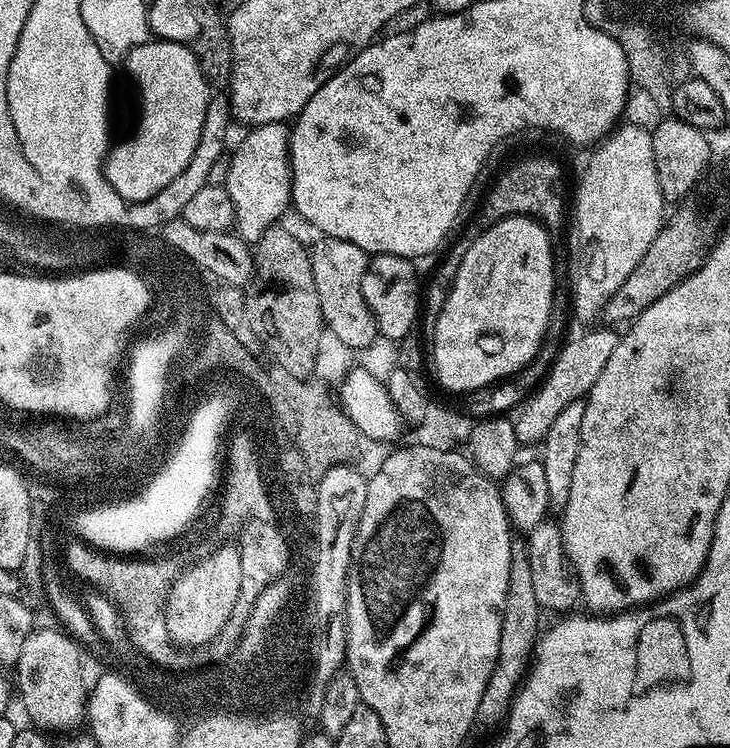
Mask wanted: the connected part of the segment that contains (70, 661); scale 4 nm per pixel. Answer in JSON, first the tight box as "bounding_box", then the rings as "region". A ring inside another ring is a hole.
{"bounding_box":[14,629,88,730],"region":[[[33,629],[22,642],[22,649],[14,665],[18,690],[22,704],[37,729],[50,730],[77,729],[87,713],[88,681],[82,666],[82,650],[76,641],[65,635],[61,629]]]}

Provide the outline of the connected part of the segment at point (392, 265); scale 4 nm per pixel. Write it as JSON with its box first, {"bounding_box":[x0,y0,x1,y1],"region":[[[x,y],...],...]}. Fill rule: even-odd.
{"bounding_box":[362,252,422,342],"region":[[[385,252],[373,255],[371,259],[369,259],[368,262],[368,269],[366,270],[366,274],[362,278],[362,294],[366,298],[366,306],[370,306],[370,310],[374,314],[374,318],[376,319],[376,331],[379,333],[381,337],[384,336],[388,340],[392,340],[392,342],[399,342],[401,339],[403,339],[404,336],[409,335],[413,331],[416,320],[418,324],[418,317],[421,315],[422,312],[422,280],[419,280],[418,277],[416,277],[416,268],[411,259],[407,256],[395,256],[394,254],[386,254]]]}

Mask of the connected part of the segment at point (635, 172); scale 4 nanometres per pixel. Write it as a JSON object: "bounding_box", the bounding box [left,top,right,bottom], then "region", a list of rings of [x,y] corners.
{"bounding_box":[568,123,666,325],"region":[[[621,123],[593,152],[580,176],[576,197],[570,200],[572,225],[568,228],[572,312],[588,325],[601,319],[606,302],[614,298],[614,290],[630,278],[666,223],[666,201],[662,186],[658,186],[652,133],[647,127]]]}

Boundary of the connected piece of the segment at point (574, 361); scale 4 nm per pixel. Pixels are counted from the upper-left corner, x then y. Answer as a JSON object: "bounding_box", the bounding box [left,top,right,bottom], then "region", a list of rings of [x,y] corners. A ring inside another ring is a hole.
{"bounding_box":[512,327,620,445],"region":[[[593,327],[588,330],[593,332],[588,332],[585,336],[576,336],[568,345],[565,343],[559,349],[542,383],[525,399],[522,407],[515,413],[512,425],[517,445],[539,445],[543,441],[546,430],[550,430],[550,422],[554,422],[554,418],[558,418],[558,414],[562,414],[562,410],[566,410],[570,402],[587,397],[594,382],[598,382],[598,374],[602,374],[602,366],[606,366],[610,354],[614,354],[614,346],[618,346],[620,341],[620,336],[612,333],[615,331],[611,327],[603,327]]]}

